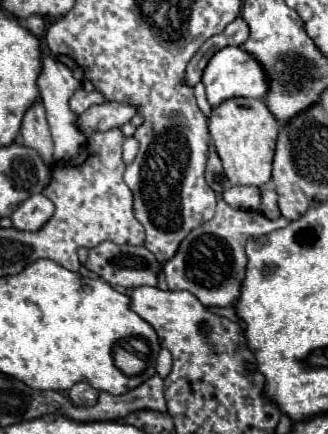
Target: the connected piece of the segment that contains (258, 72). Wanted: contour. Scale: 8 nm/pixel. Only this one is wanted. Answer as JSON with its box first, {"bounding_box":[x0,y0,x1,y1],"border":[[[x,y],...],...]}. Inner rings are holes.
{"bounding_box":[201,45,269,107],"border":[[[237,45],[219,49],[211,57],[201,81],[205,83],[207,99],[209,99],[211,107],[219,105],[221,101],[225,101],[229,97],[259,97],[261,99],[269,91],[269,79],[267,79],[265,69],[261,67],[261,63],[251,53],[247,53],[243,47],[237,47]]]}

